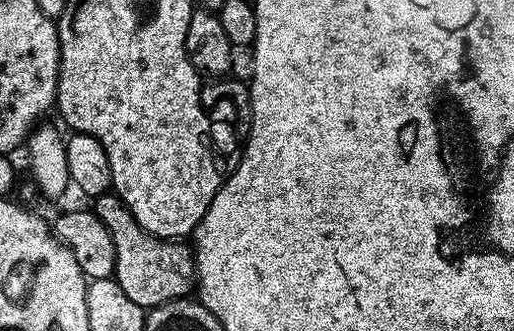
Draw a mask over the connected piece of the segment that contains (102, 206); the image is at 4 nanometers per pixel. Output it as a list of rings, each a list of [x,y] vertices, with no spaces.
[[[113,191],[93,198],[92,211],[98,216],[100,223],[104,223],[104,227],[108,227],[108,235],[112,235],[112,247],[116,247],[116,267],[114,268],[113,278],[120,283],[120,288],[135,303],[140,303],[142,309],[149,311],[155,309],[157,305],[191,296],[190,288],[193,285],[195,288],[196,274],[194,272],[194,255],[189,244],[178,239],[157,237],[148,231],[144,231],[144,227],[140,227],[140,223],[136,223],[132,211],[128,211],[128,207]]]

